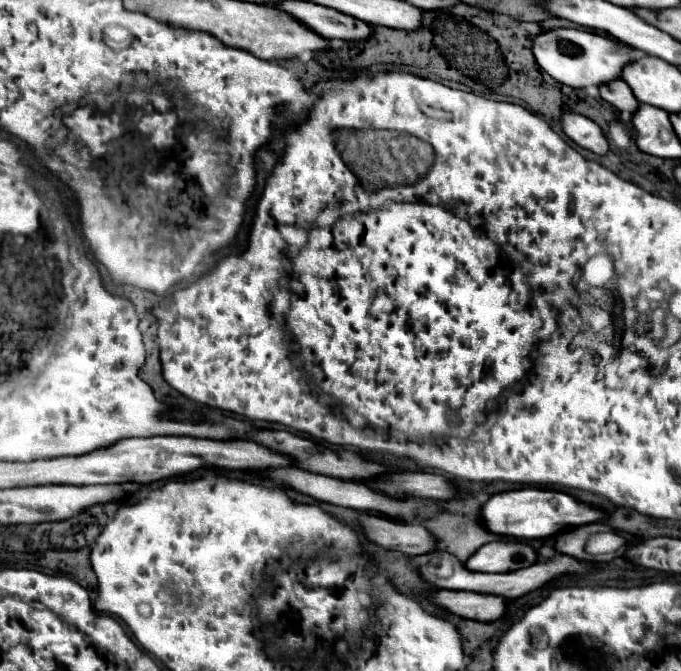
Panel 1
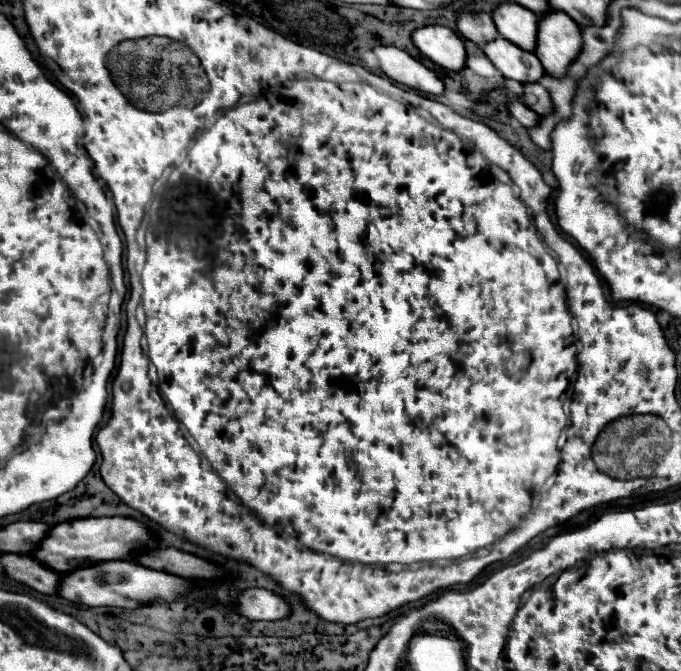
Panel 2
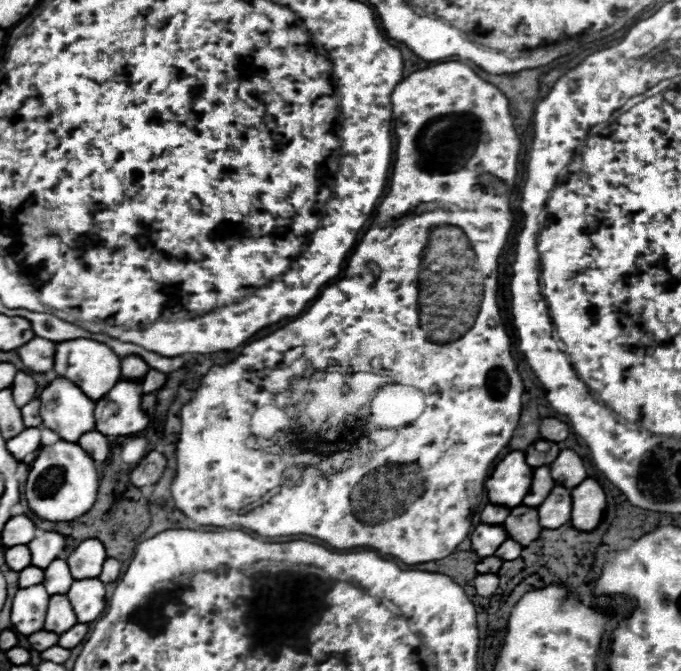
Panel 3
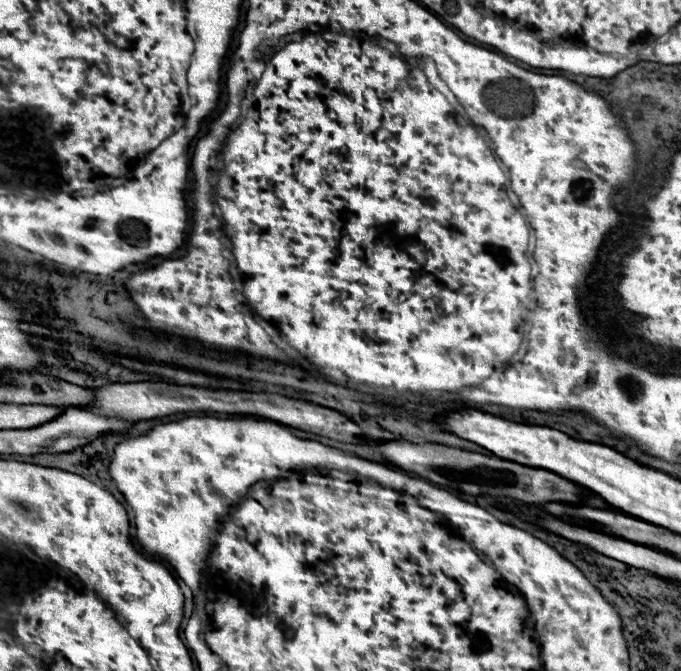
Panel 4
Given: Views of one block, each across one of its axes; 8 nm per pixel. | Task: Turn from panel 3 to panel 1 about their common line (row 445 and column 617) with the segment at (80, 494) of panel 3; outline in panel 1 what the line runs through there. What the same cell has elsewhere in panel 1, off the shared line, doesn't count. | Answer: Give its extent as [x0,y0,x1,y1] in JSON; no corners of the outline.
[532,28,630,88]

